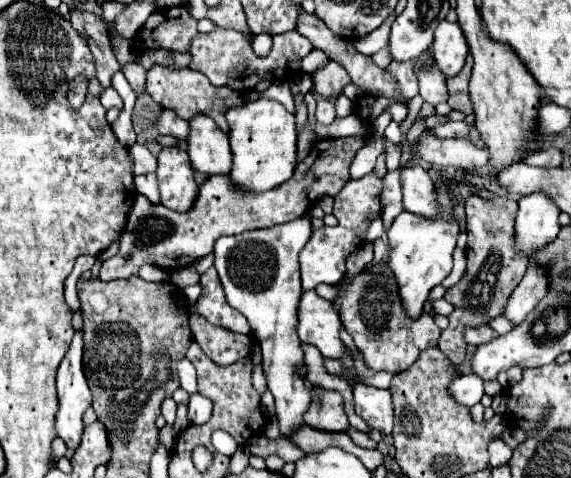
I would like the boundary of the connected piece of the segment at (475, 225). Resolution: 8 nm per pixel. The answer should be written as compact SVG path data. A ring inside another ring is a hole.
M470 196L466 200L466 234L468 234L468 246L466 246L466 260L468 268L462 280L448 288L444 298L456 308L448 320L448 328L442 332L438 348L448 356L452 364L462 364L466 360L466 340L464 330L466 328L478 328L488 324L492 318L498 318L504 314L504 304L508 302L508 296L520 284L528 260L524 256L518 256L514 250L514 218L516 218L518 204L508 198L478 198Z

